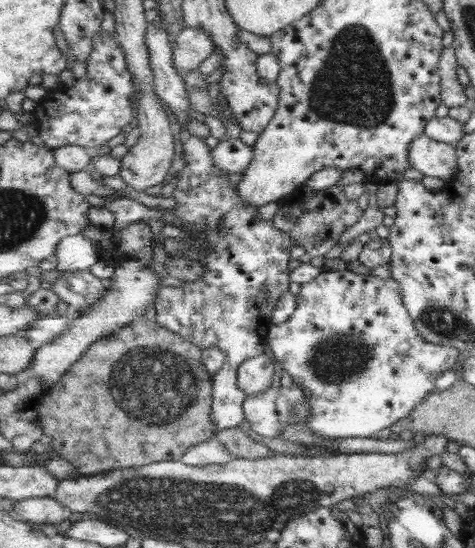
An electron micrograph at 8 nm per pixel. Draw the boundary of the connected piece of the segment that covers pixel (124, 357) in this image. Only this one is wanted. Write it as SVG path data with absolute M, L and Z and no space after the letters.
M147 316L137 317L131 325L117 329L113 333L107 334L103 340L95 342L87 353L65 374L58 384L51 387L49 393L39 400L39 404L35 407L37 416L34 416L33 421L39 421L43 425L43 432L46 436L52 438L51 447L60 458L70 462L81 475L96 475L113 469L126 469L127 467L140 467L151 464L152 462L163 461L181 461L183 454L187 452L193 445L198 445L200 442L205 442L209 438L216 437L219 442L223 442L227 446L227 450L231 452L233 459L248 458L248 459L263 459L271 456L273 450L270 450L265 444L256 442L247 434L247 432L238 427L223 429L215 434L217 425L213 421L214 410L214 375L210 374L202 362L203 348L195 343L187 341L183 336L169 330L167 327L161 326L156 319L151 320Z

